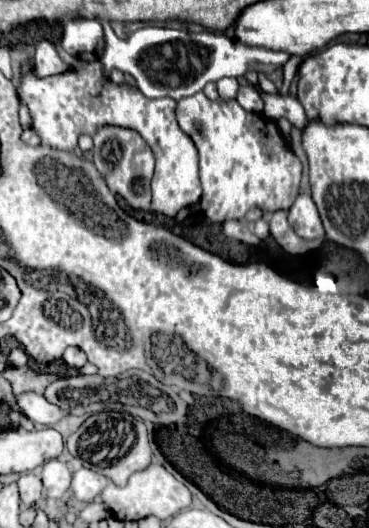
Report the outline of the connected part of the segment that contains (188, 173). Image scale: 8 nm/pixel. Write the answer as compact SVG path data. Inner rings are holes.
M100 61L82 63L82 69L66 71L60 75L60 79L56 75L38 79L30 69L22 79L18 95L20 101L26 103L30 109L34 121L32 129L40 135L44 143L54 149L76 149L80 133L92 135L102 125L120 125L136 129L156 155L156 173L152 179L150 205L152 211L162 213L166 217L176 217L182 209L200 201L202 189L198 179L196 147L190 137L186 137L186 133L178 129L178 123L174 121L174 99L148 99L142 97L138 89L130 89L128 85L114 85L108 77L104 77Z

